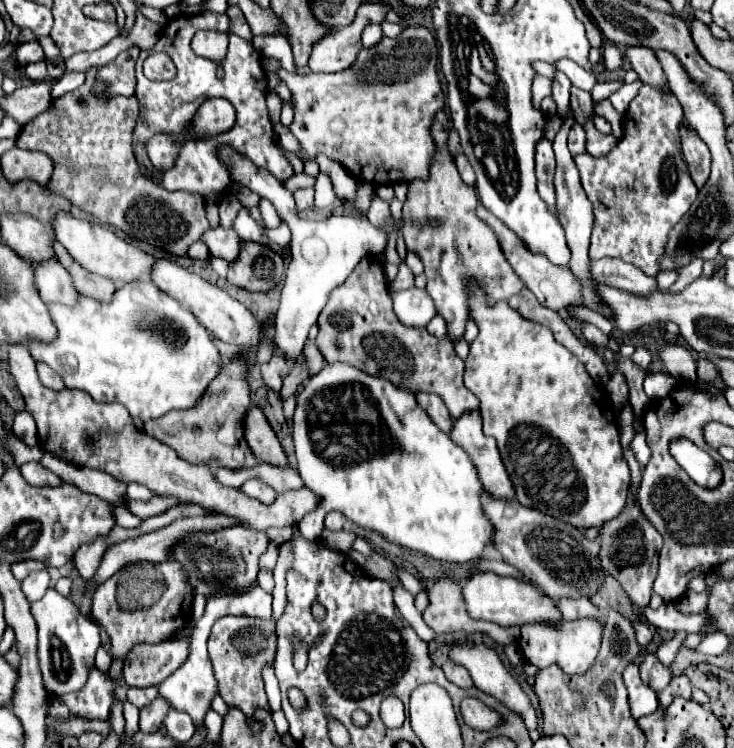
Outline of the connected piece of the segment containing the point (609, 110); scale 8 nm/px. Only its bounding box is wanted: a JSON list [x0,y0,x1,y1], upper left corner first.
[596,100,624,140]

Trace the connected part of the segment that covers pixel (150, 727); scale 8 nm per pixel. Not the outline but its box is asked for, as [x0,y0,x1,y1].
[140,698,170,732]

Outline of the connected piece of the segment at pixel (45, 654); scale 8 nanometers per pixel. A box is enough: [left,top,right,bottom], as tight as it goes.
[32,588,100,694]

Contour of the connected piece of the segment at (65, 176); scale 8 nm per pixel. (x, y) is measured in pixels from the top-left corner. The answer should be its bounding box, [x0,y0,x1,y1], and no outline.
[16,66,210,256]

